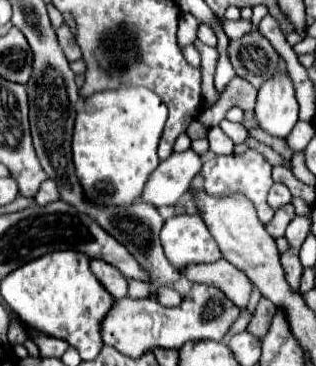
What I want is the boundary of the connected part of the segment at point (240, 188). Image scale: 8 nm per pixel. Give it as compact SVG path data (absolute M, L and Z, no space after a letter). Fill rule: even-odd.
M248 149L242 155L222 155L222 157L214 157L210 161L206 161L202 165L200 175L204 177L204 191L210 195L228 195L228 193L242 193L246 195L256 211L258 211L258 219L262 223L268 223L274 215L274 211L270 209L270 205L266 203L266 195L268 189L272 187L272 165L264 159L262 153L258 153L256 149Z

